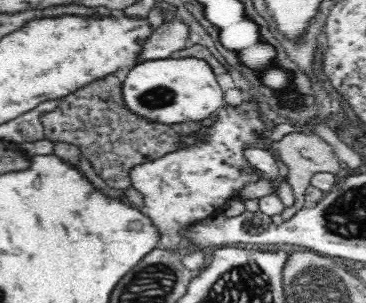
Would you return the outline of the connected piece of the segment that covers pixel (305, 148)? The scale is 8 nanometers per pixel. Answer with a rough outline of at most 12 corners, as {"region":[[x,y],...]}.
{"region":[[287,134],[273,148],[289,168],[295,206],[317,172],[341,160],[315,134]]}

